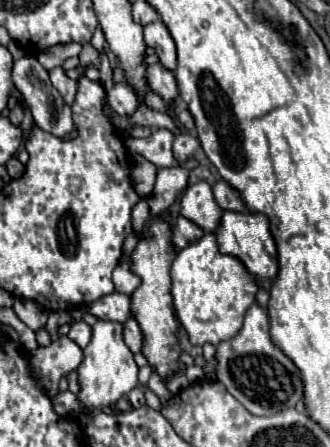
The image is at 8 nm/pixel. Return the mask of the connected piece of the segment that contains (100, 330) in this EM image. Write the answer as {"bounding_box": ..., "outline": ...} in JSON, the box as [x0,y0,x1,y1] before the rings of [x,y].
{"bounding_box":[77,320,139,410],"outline":[[[99,320],[93,326],[93,338],[89,346],[83,350],[85,358],[81,366],[77,368],[79,374],[79,394],[77,400],[87,408],[87,410],[101,410],[103,406],[109,406],[117,402],[119,398],[127,396],[135,386],[139,386],[137,380],[137,364],[133,360],[131,350],[123,342],[123,324],[119,322],[105,322]]]}

